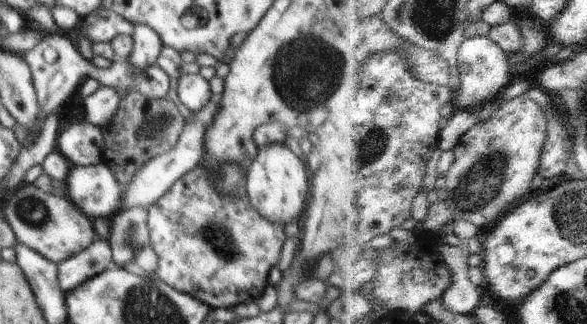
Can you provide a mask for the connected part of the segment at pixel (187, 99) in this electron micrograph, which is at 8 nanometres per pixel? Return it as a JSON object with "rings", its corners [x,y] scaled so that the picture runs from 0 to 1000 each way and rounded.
{"rings":[[[312,228],[305,238],[298,275],[308,318],[336,349],[365,299],[356,253],[342,228]]]}

